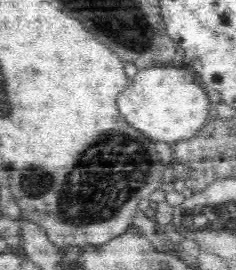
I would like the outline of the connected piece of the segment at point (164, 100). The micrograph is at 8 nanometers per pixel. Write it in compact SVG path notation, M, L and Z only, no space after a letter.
M154 64L139 70L130 88L118 96L120 116L132 128L142 132L154 142L166 142L175 147L190 142L190 138L208 122L214 105L208 101L206 91L194 83L194 77L185 68L188 64Z

